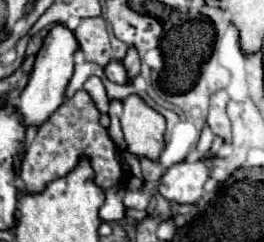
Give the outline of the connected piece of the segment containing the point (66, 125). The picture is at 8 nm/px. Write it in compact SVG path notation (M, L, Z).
M80 90L70 100L66 100L36 132L28 134L26 158L22 162L22 180L28 192L42 192L50 180L66 176L76 168L78 156L88 154L92 168L96 172L96 184L104 190L120 184L126 174L114 158L114 142L110 140L106 128L100 126L100 112L88 92Z

